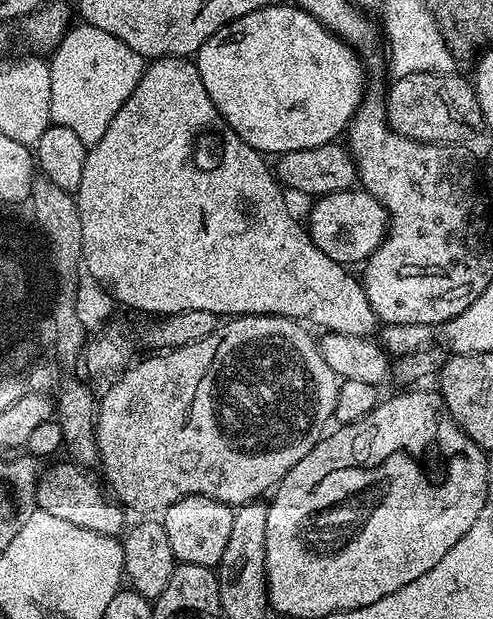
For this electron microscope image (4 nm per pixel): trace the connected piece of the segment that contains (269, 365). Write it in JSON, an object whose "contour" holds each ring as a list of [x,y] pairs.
{"contour":[[[273,314],[232,316],[210,336],[206,336],[206,340],[179,346],[176,350],[156,352],[148,356],[152,358],[142,359],[137,366],[129,365],[119,375],[121,378],[105,392],[104,399],[102,397],[99,399],[98,409],[94,415],[98,462],[101,467],[104,465],[104,478],[112,485],[113,491],[111,490],[111,493],[129,511],[156,510],[156,512],[163,512],[166,507],[182,500],[187,494],[201,494],[207,498],[225,502],[228,506],[235,508],[244,506],[247,502],[257,501],[261,496],[264,496],[260,494],[266,493],[265,495],[267,495],[269,491],[279,486],[280,481],[286,476],[286,472],[290,472],[290,468],[294,468],[294,464],[298,464],[298,460],[302,460],[302,456],[306,456],[306,452],[315,448],[325,433],[326,427],[324,425],[328,421],[330,423],[333,421],[336,412],[336,397],[340,382],[330,365],[323,360],[317,339],[315,337],[312,339],[308,333],[310,333],[309,327],[297,322],[294,318],[279,318]]]}

